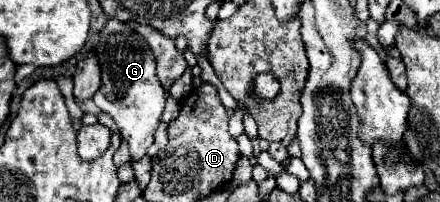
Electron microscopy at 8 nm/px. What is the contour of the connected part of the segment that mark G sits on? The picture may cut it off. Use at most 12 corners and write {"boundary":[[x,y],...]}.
{"boundary":[[113,18],[97,42],[93,102],[115,120],[131,164],[147,154],[167,92],[155,56]]}

